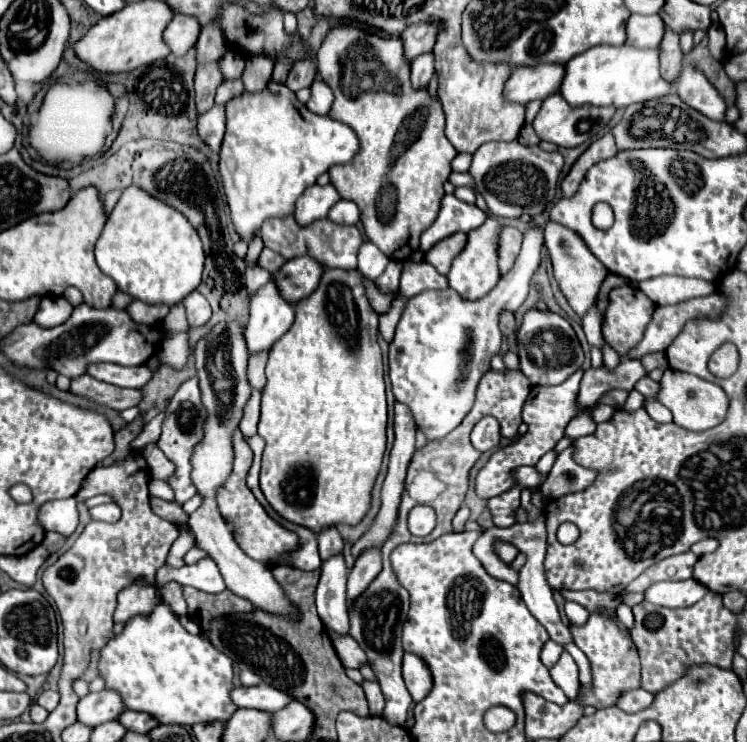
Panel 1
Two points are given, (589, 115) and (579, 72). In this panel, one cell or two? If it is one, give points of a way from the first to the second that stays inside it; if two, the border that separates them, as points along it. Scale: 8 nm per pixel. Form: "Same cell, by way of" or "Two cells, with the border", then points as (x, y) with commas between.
Two cells, with the border (558, 93), (573, 108), (591, 105), (598, 107), (612, 106), (617, 110)

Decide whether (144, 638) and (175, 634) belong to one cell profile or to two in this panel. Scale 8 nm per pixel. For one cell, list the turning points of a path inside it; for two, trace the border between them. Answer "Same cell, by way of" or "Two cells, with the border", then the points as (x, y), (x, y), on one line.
Same cell, by way of (159, 642)

